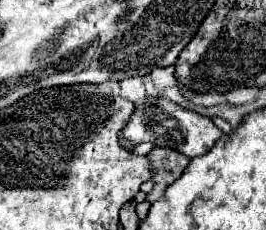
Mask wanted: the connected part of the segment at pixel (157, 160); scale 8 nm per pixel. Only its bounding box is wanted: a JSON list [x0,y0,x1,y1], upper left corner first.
[147,148,189,202]

